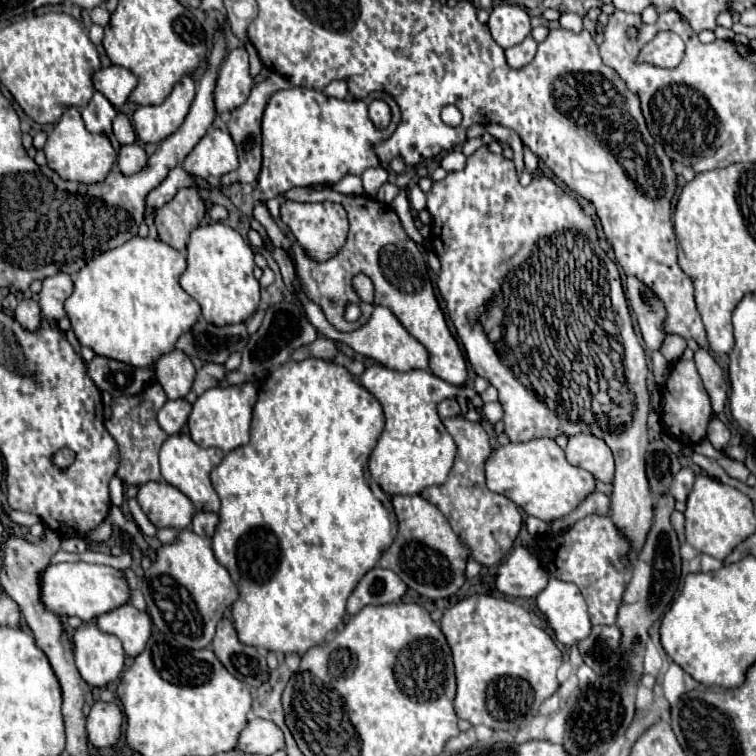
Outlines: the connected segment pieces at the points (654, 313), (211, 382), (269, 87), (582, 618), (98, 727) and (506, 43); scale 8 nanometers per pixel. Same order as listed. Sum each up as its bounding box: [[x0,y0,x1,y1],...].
[[626,277,666,351],[190,363,226,399],[228,73,290,183],[536,577,592,647],[86,701,122,749],[488,3,532,49]]

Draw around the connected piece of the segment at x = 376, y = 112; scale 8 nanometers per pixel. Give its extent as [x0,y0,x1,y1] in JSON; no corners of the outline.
[370,99,392,129]

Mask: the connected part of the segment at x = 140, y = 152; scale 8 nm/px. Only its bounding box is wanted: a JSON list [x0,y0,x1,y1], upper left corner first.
[118,143,146,175]

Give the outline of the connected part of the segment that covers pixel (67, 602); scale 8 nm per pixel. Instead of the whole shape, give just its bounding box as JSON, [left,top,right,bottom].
[42,563,130,621]

